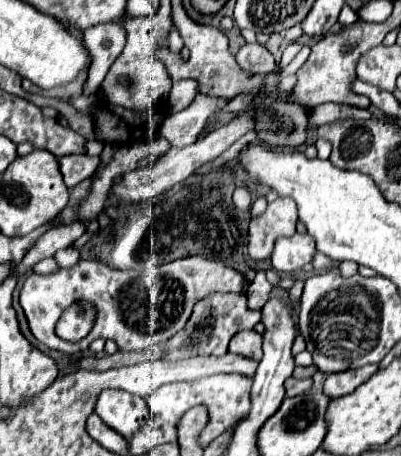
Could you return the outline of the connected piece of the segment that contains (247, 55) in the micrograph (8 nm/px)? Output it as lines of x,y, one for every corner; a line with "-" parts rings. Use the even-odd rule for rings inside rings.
257,43
243,45
241,51
237,53
237,63
241,69
245,69
249,73
269,73
275,69
273,55

